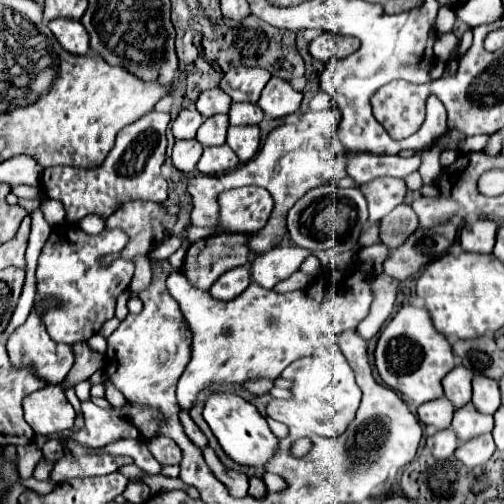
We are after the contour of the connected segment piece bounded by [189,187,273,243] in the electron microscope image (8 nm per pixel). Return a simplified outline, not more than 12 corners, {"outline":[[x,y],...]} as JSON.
{"outline":[[263,187],[217,195],[211,229],[189,227],[189,241],[217,231],[255,233],[267,225],[273,197]]}

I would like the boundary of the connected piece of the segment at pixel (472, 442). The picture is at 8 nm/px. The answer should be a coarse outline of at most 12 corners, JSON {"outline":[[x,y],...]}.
{"outline":[[491,433],[473,437],[455,451],[467,467],[485,465],[495,451]]}

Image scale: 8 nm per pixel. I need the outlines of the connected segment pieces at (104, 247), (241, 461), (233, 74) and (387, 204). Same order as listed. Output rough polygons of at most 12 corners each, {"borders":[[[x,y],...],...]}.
{"borders":[[[53,227],[37,259],[35,305],[55,343],[113,319],[133,263],[121,229]],[[235,393],[209,395],[203,419],[223,453],[265,467],[279,447]],[[233,67],[219,87],[233,101],[257,103],[271,73]],[[377,177],[359,189],[367,199],[369,225],[399,203],[403,179]]]}

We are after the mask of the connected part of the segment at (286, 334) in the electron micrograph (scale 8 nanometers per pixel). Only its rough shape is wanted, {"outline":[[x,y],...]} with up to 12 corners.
{"outline":[[175,271],[197,393],[267,377],[299,357],[344,357],[369,313],[367,273],[293,293],[251,283],[219,301]]}

